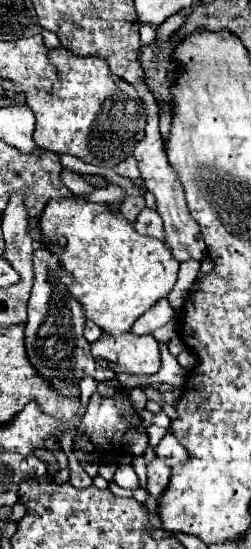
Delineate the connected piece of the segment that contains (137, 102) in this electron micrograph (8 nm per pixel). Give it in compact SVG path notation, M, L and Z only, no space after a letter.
M65 47L49 51L51 63L61 75L61 87L53 93L29 91L27 105L35 113L35 143L53 153L69 153L85 163L115 167L133 155L135 145L145 137L147 111L137 89L115 77L99 57L77 57Z

